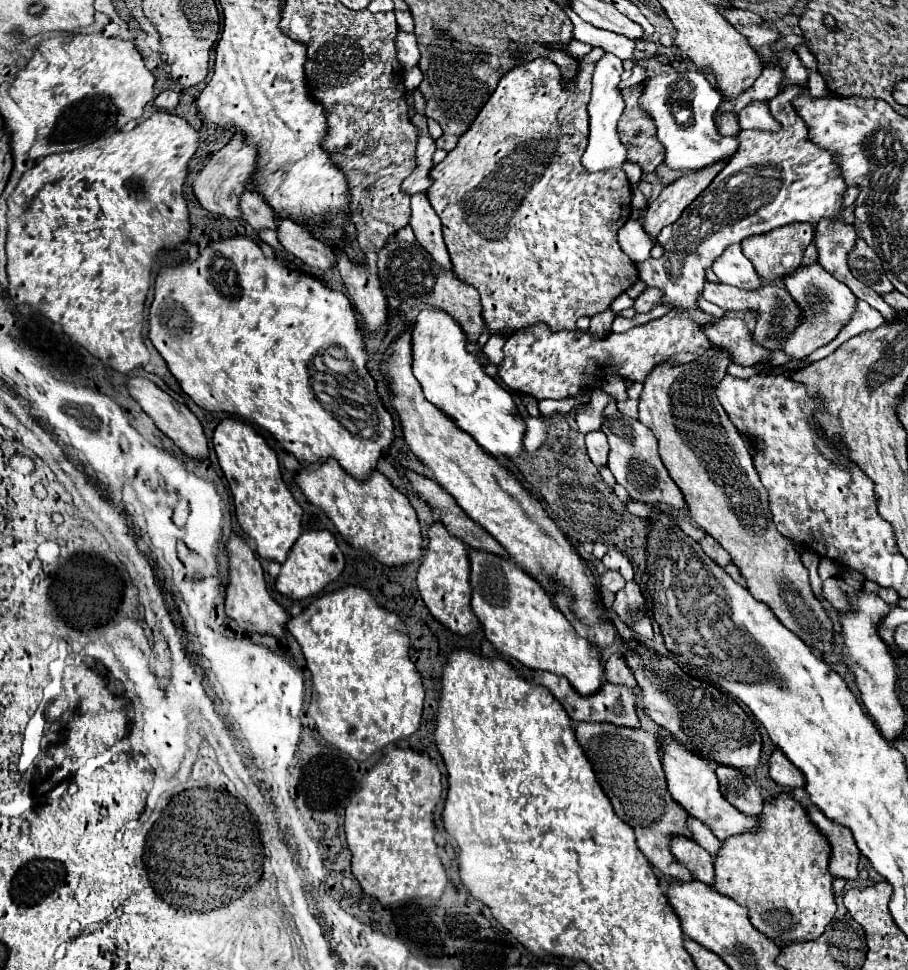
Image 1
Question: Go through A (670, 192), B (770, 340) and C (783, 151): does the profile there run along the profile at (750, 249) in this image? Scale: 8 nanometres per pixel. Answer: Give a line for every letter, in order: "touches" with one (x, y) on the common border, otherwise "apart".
A: apart
B: touches (771, 280)
C: touches (777, 228)

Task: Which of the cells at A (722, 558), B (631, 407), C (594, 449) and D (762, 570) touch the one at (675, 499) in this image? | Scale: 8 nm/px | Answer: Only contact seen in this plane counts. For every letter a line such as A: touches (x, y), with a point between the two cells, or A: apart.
A: apart
B: touches (627, 415)
C: touches (608, 445)
D: touches (662, 461)

